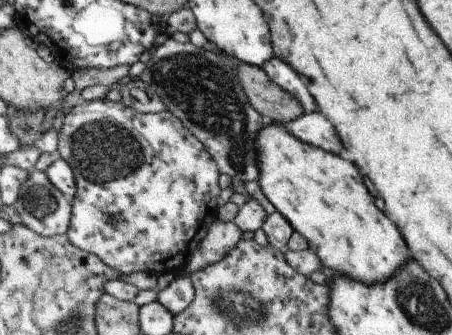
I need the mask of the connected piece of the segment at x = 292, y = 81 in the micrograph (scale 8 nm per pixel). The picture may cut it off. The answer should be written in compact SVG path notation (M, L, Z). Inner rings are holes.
M270 58L270 60L264 62L261 68L272 82L300 102L305 113L314 112L314 106L316 106L314 98L308 94L308 88L302 84L300 76L286 62L282 62L278 58Z

